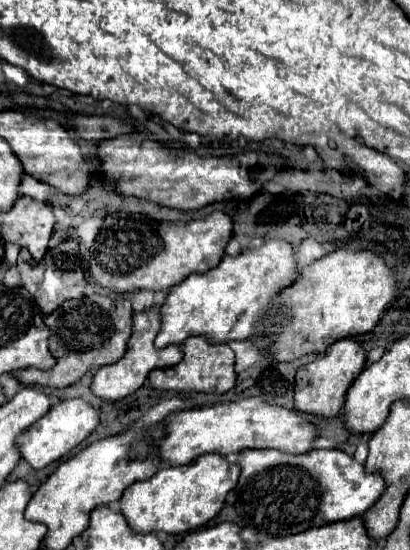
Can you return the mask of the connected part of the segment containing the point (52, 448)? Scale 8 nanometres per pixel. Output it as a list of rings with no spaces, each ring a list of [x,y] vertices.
[[[62,400],[62,402],[54,404],[46,416],[42,416],[28,430],[24,430],[16,438],[16,446],[20,450],[20,456],[32,468],[40,470],[40,468],[46,468],[48,464],[60,460],[62,456],[66,456],[72,448],[76,448],[84,438],[88,438],[96,430],[98,422],[100,422],[98,412],[88,402],[84,402],[84,400]]]

